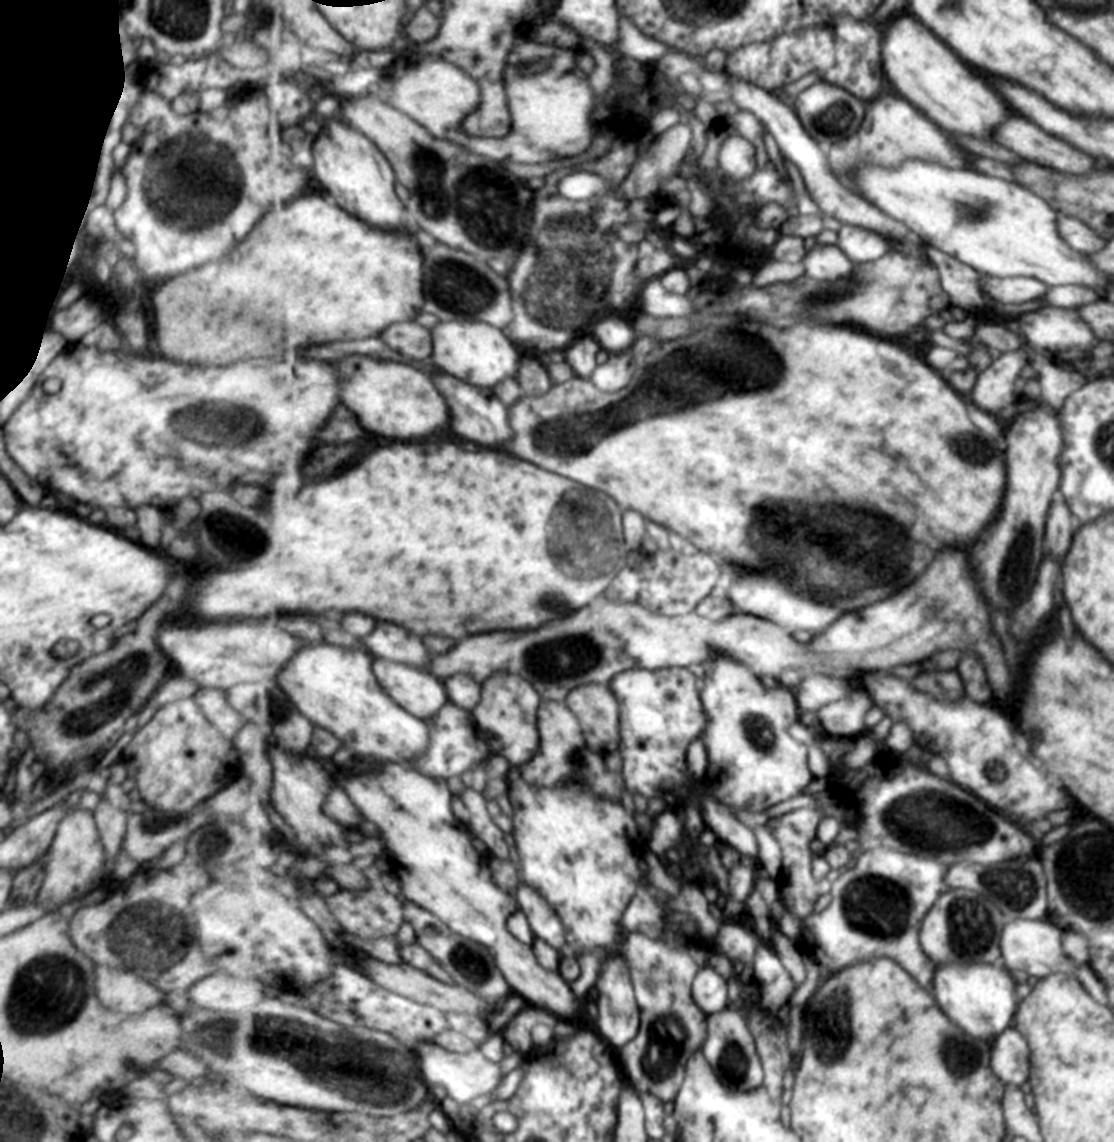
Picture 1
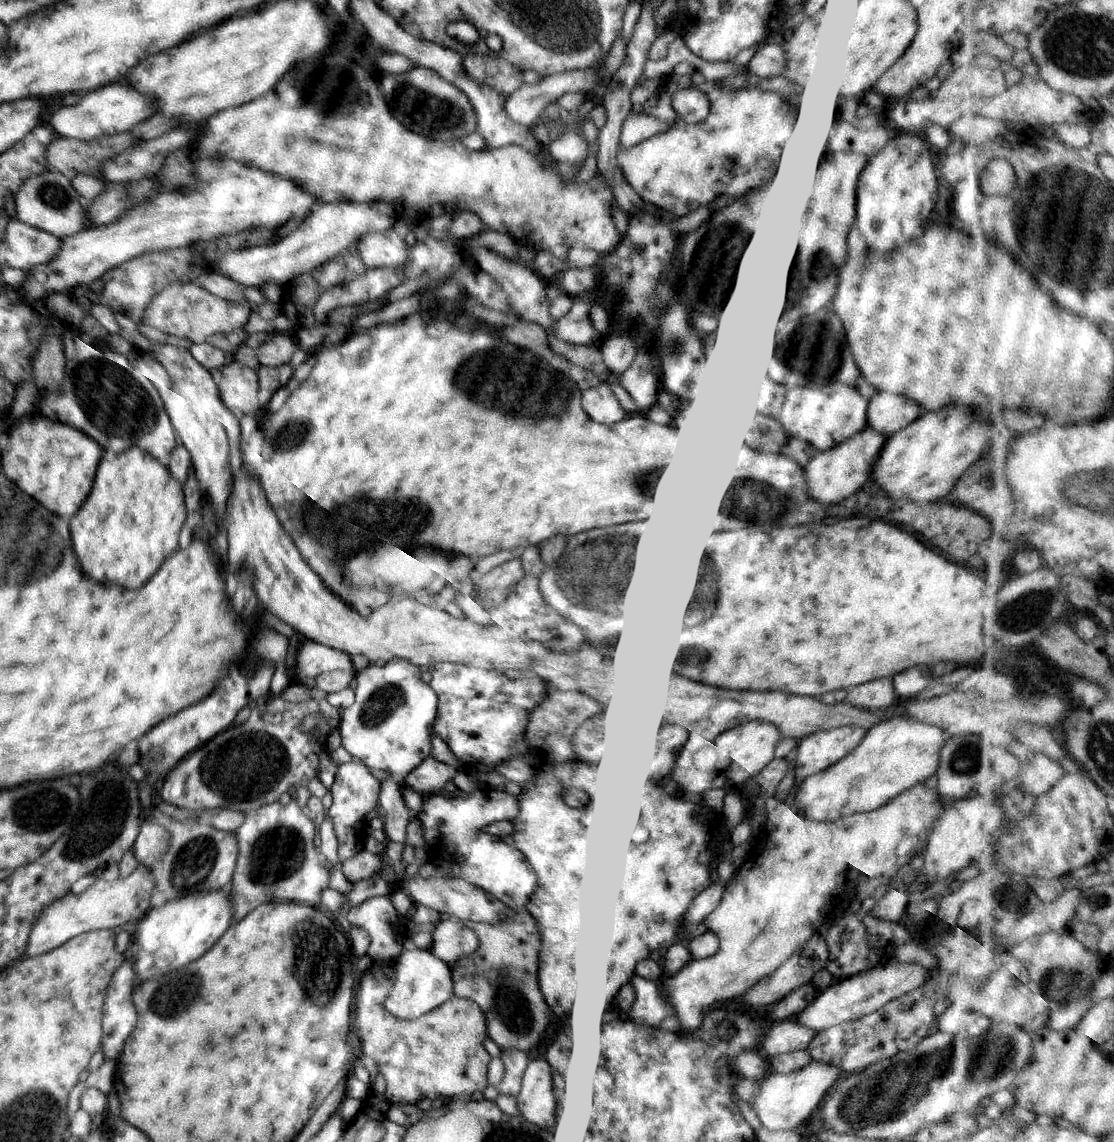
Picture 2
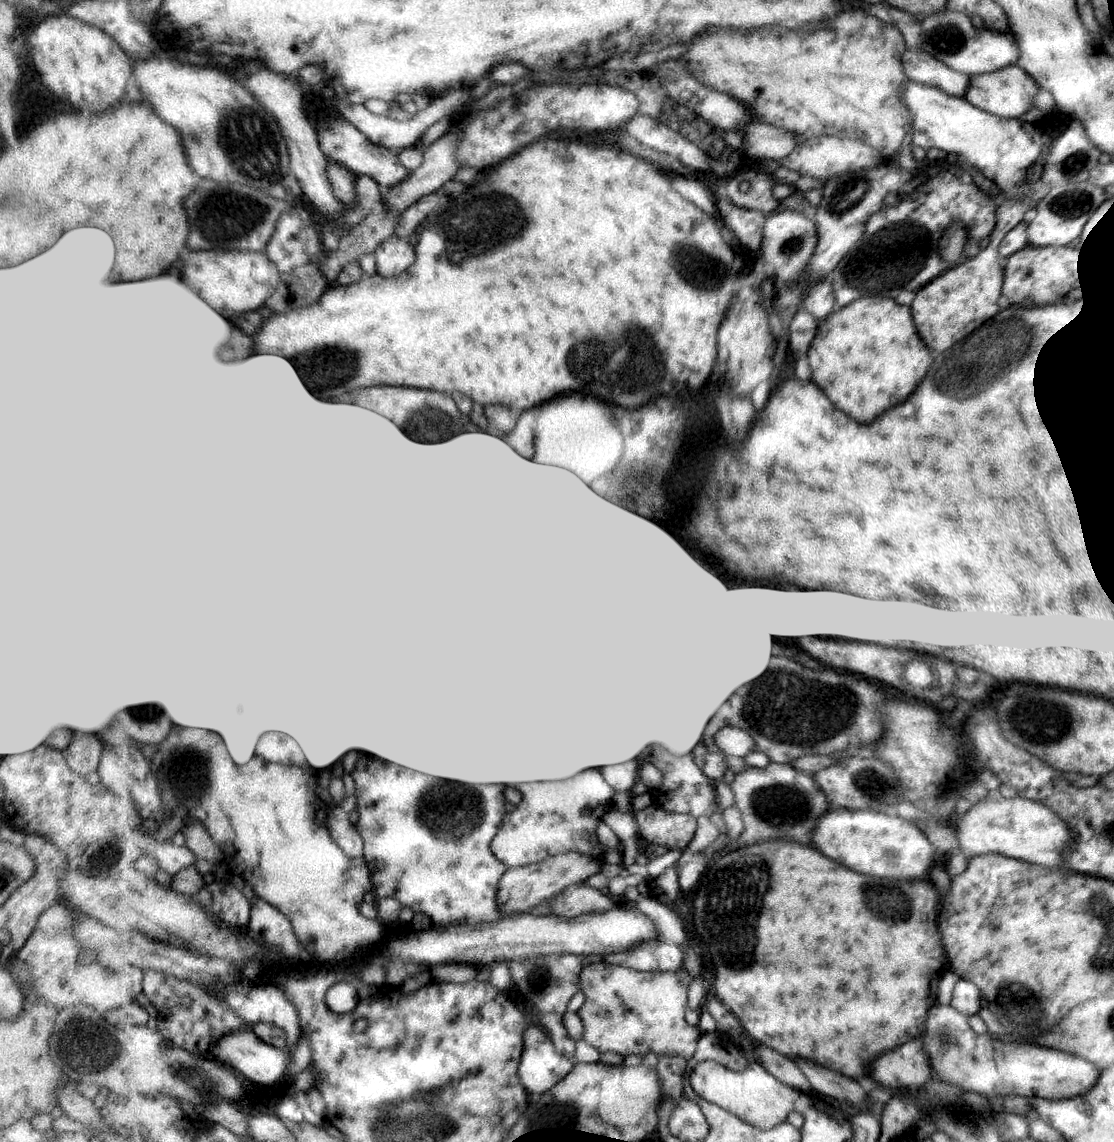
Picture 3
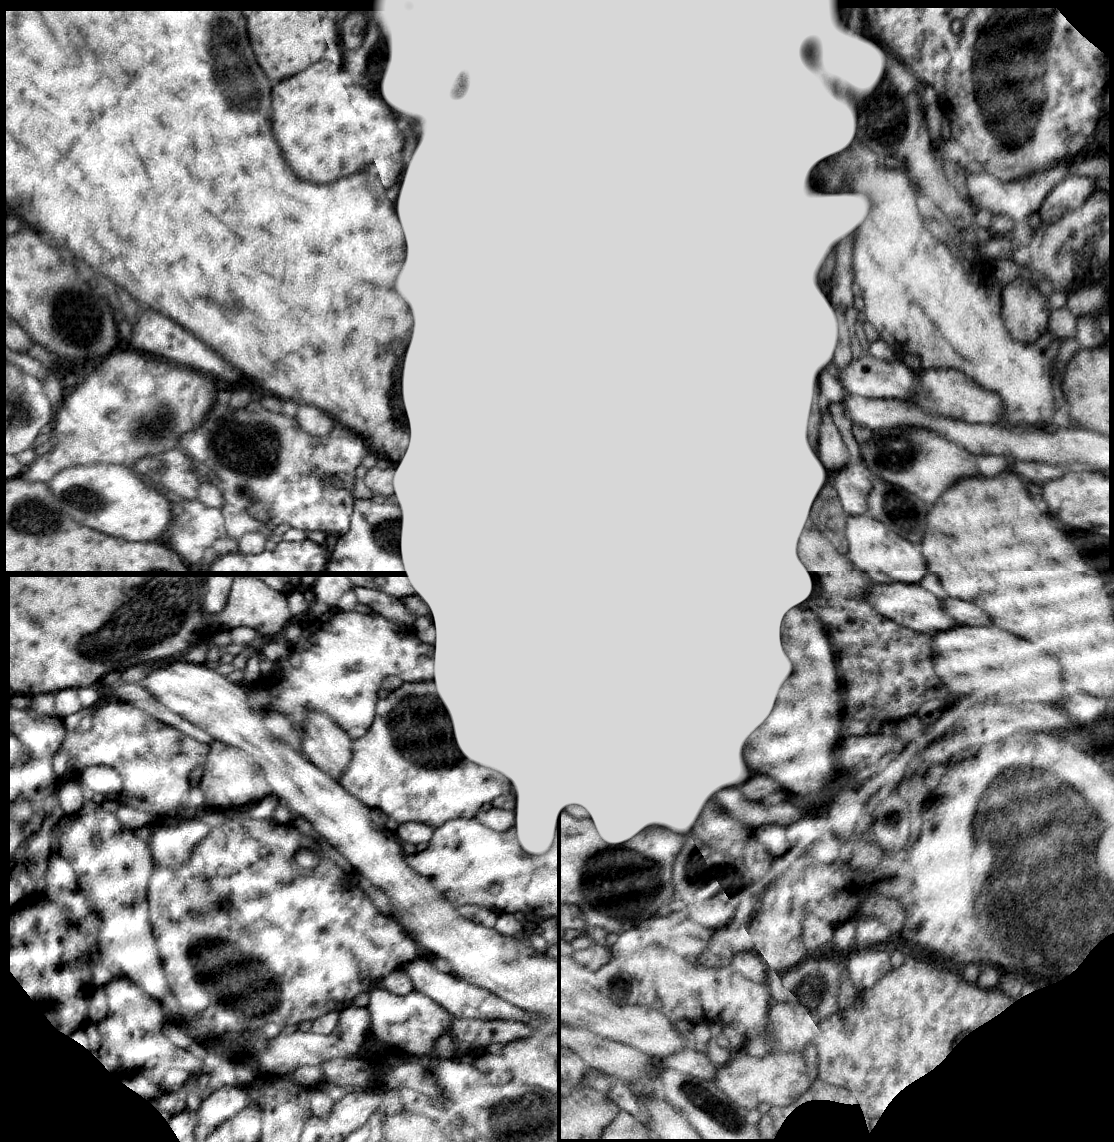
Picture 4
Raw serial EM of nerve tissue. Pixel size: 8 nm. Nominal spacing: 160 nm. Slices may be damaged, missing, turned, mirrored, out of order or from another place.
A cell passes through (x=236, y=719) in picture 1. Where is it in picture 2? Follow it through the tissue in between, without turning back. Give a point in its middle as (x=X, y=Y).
(x=1039, y=773)

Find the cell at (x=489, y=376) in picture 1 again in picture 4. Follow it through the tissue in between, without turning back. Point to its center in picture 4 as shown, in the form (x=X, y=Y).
(x=893, y=561)

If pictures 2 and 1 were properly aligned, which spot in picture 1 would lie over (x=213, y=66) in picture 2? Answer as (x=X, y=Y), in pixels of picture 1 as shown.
(x=987, y=107)

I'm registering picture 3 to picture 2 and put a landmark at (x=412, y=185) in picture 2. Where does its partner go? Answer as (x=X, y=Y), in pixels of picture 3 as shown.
(x=579, y=33)

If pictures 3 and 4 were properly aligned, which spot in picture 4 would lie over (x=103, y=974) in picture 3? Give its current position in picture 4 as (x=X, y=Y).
(x=542, y=1060)

